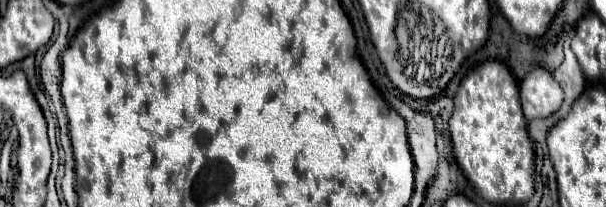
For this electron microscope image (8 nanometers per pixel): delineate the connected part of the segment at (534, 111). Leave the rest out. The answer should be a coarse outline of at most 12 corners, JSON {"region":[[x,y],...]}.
{"region":[[545,68],[521,80],[527,120],[559,110],[563,90]]}

